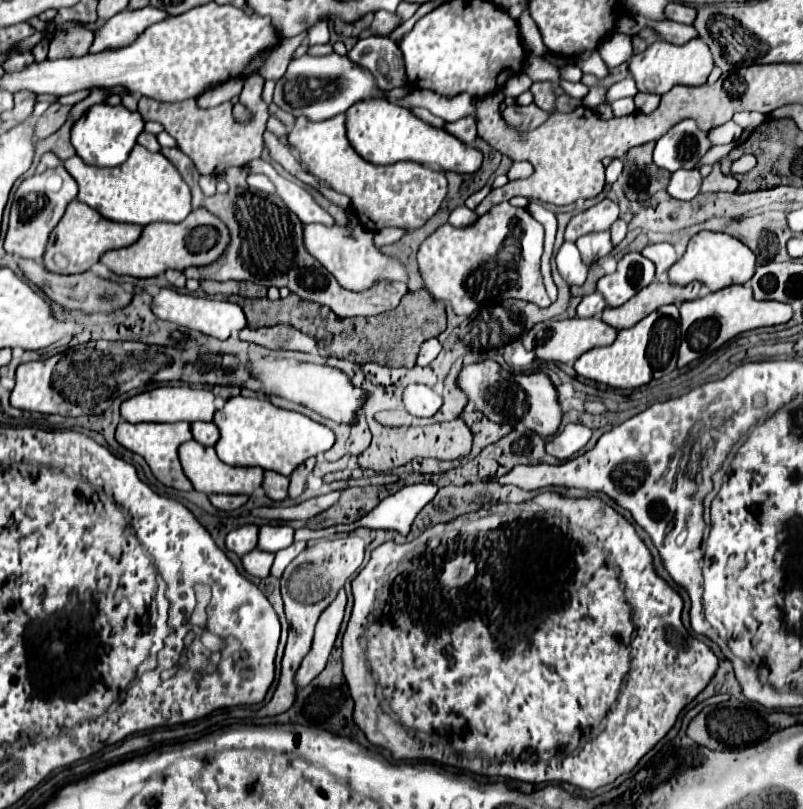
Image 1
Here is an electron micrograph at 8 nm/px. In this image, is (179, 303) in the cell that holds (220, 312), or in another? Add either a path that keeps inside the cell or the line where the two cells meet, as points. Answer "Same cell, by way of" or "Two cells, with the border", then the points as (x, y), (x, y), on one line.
Same cell, by way of (197, 315)

